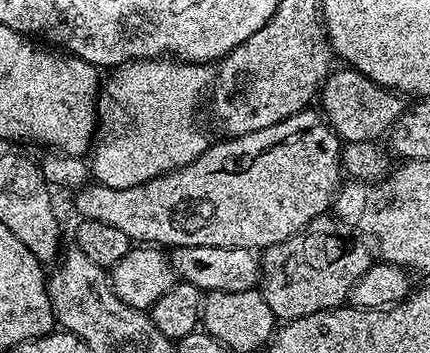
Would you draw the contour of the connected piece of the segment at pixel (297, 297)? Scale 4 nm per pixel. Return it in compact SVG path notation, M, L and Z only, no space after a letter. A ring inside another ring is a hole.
M323 213L298 234L274 246L268 246L260 255L261 281L259 289L274 319L290 322L311 312L334 310L348 299L359 276L367 272L375 258L364 241L352 242L340 234L338 223ZM364 244L367 246L365 247ZM369 250L370 254L369 255Z

